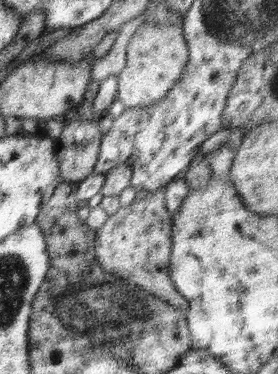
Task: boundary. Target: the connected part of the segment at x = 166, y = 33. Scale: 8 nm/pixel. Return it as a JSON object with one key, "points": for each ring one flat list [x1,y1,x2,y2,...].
{"points":[[141,25,127,43,127,58,118,74,117,99,125,107,148,107,168,95,178,83,189,58,183,25]]}

